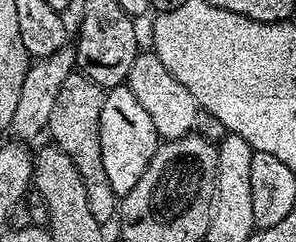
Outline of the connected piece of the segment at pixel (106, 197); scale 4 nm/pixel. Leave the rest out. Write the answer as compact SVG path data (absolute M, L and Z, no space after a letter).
M73 72L63 81L63 86L57 94L53 94L48 103L51 110L47 134L50 134L52 145L58 146L67 156L71 156L71 164L79 168L79 176L83 176L83 185L87 188L87 200L91 203L91 213L95 215L95 220L102 224L114 221L119 210L119 197L111 190L110 181L103 168L103 155L100 147L100 113L103 111L106 91L99 84L95 84L88 76L80 72Z

